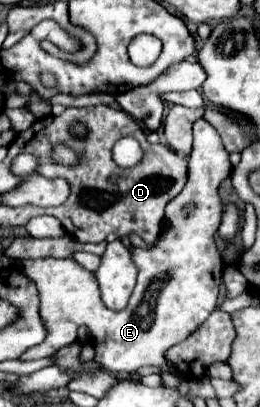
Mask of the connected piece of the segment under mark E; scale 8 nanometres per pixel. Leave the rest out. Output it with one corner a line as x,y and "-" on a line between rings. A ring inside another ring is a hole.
197,119
193,125
193,151
189,155
189,179
173,201
167,203
165,217
173,229
163,233
155,249
135,249
133,261
139,267
135,291
123,311
111,311
101,303
97,279
93,273
85,273
85,267
75,259
35,259
21,261
19,269
35,281
41,299
41,321
47,337
43,343
27,349
21,361
43,359
55,353
55,335
59,341
69,343
69,325
87,325
91,341
97,347
95,361
111,373
133,373
141,367
159,367
163,385
173,389
181,385
183,375
173,367
165,353
169,347
185,339
197,329
209,313
217,307
217,295
221,285
223,261
213,241
213,235
221,223
221,199
219,185
229,177
229,153
221,143
215,127
207,119
-
187,205
193,205
189,217
183,213

